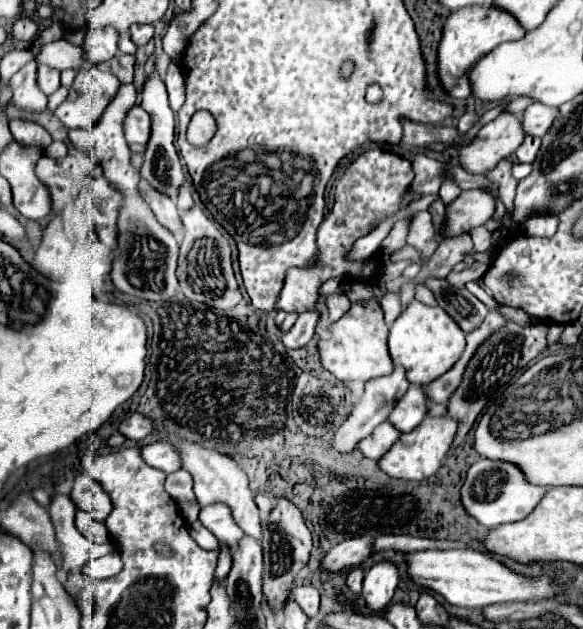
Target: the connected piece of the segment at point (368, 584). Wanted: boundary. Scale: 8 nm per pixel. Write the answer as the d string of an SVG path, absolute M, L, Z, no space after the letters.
M379 561L367 573L363 581L363 599L367 609L381 611L385 609L399 583L399 569L393 561Z

